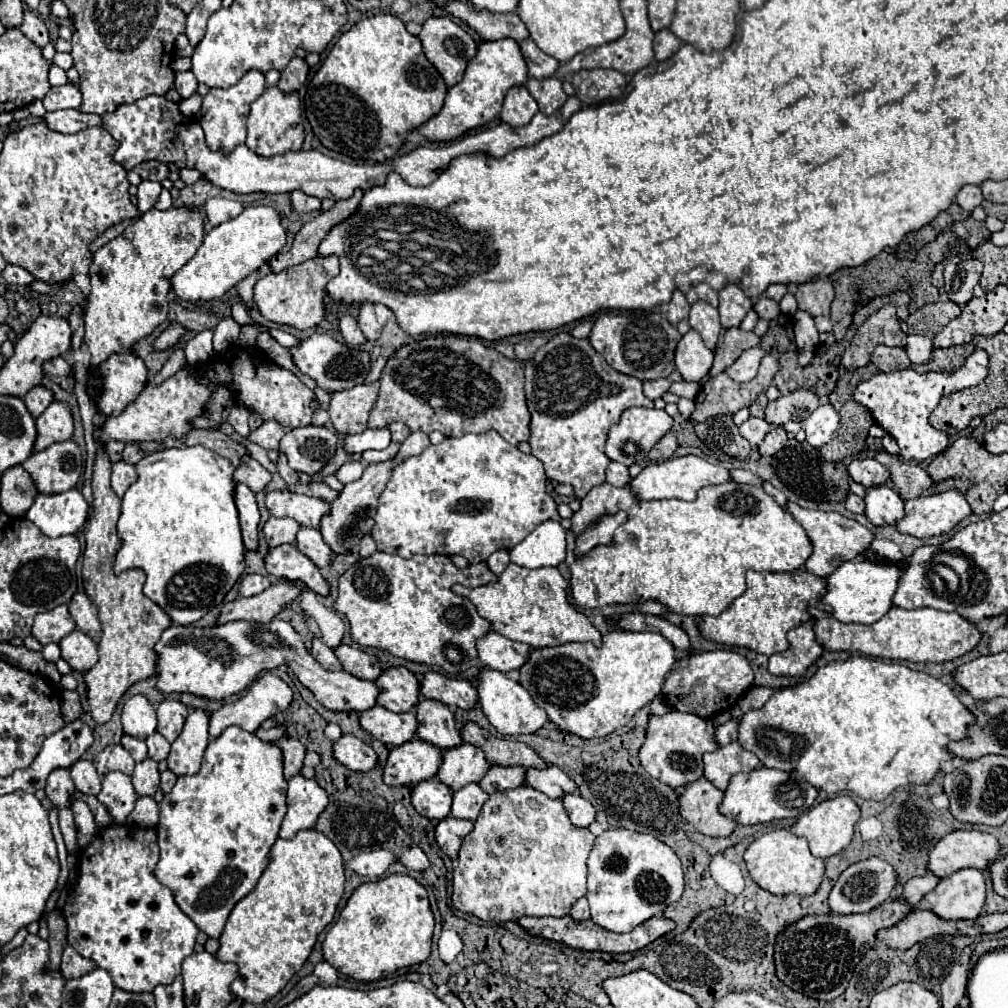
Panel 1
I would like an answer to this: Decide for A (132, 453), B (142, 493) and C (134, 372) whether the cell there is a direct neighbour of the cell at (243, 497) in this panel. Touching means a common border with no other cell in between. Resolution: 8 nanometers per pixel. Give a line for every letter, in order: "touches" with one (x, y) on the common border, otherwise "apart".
A: apart
B: touches (238, 517)
C: apart

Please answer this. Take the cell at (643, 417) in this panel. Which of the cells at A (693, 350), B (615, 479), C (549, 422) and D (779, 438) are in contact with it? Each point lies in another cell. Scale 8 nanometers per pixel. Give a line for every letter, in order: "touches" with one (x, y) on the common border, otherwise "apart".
A: apart
B: touches (620, 462)
C: touches (617, 423)
D: apart

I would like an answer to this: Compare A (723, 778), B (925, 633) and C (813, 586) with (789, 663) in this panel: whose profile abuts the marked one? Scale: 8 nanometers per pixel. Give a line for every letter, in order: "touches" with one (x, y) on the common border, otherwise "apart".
A: apart
B: touches (815, 636)
C: touches (787, 637)

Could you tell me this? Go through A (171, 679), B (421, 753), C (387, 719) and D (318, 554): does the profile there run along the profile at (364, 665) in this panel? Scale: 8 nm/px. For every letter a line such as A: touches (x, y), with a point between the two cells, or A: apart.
A: touches (357, 676)
B: apart
C: apart
D: apart

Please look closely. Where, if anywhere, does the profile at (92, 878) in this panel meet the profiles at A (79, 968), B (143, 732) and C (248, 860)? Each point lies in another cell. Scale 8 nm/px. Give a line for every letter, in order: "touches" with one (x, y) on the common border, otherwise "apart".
A: touches (82, 955)
B: apart
C: touches (169, 887)

